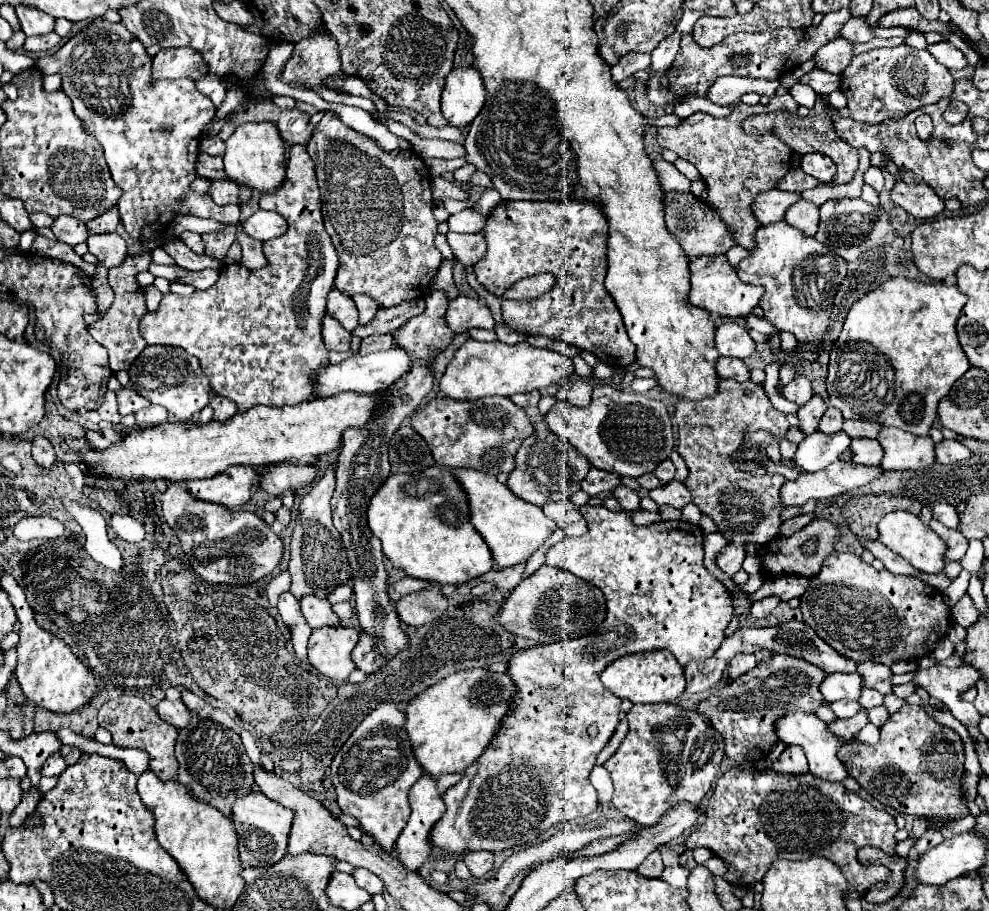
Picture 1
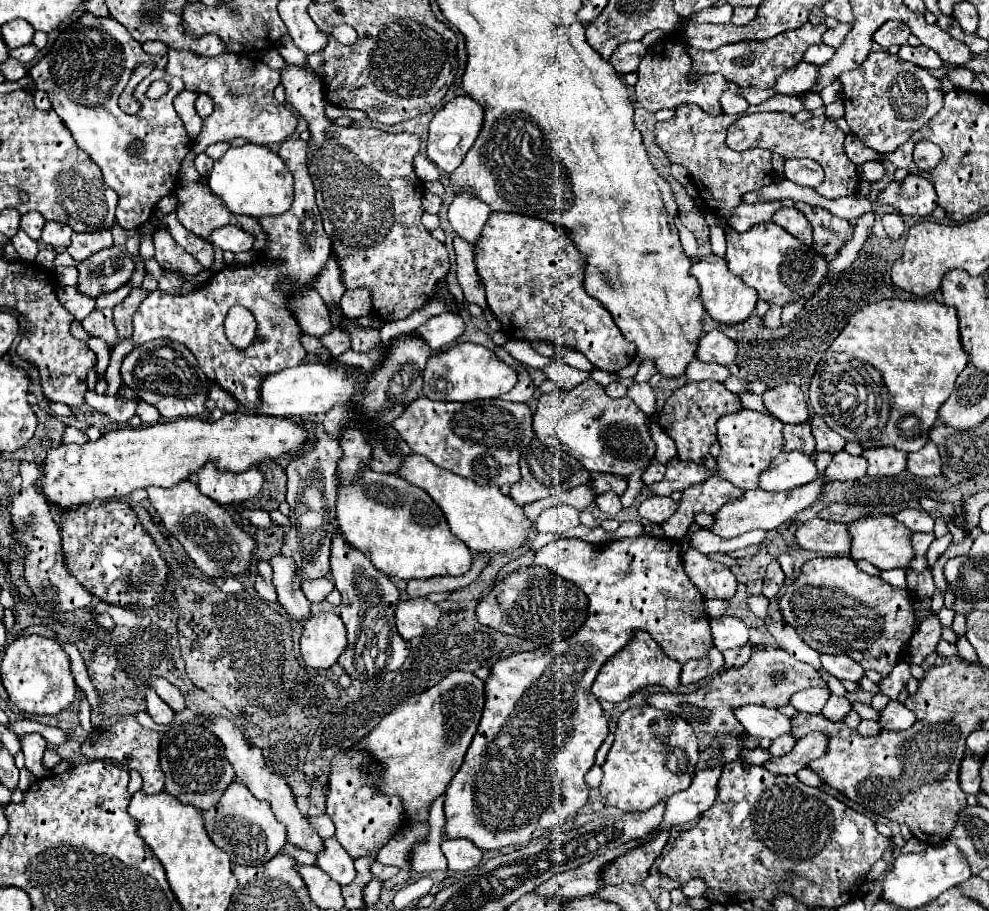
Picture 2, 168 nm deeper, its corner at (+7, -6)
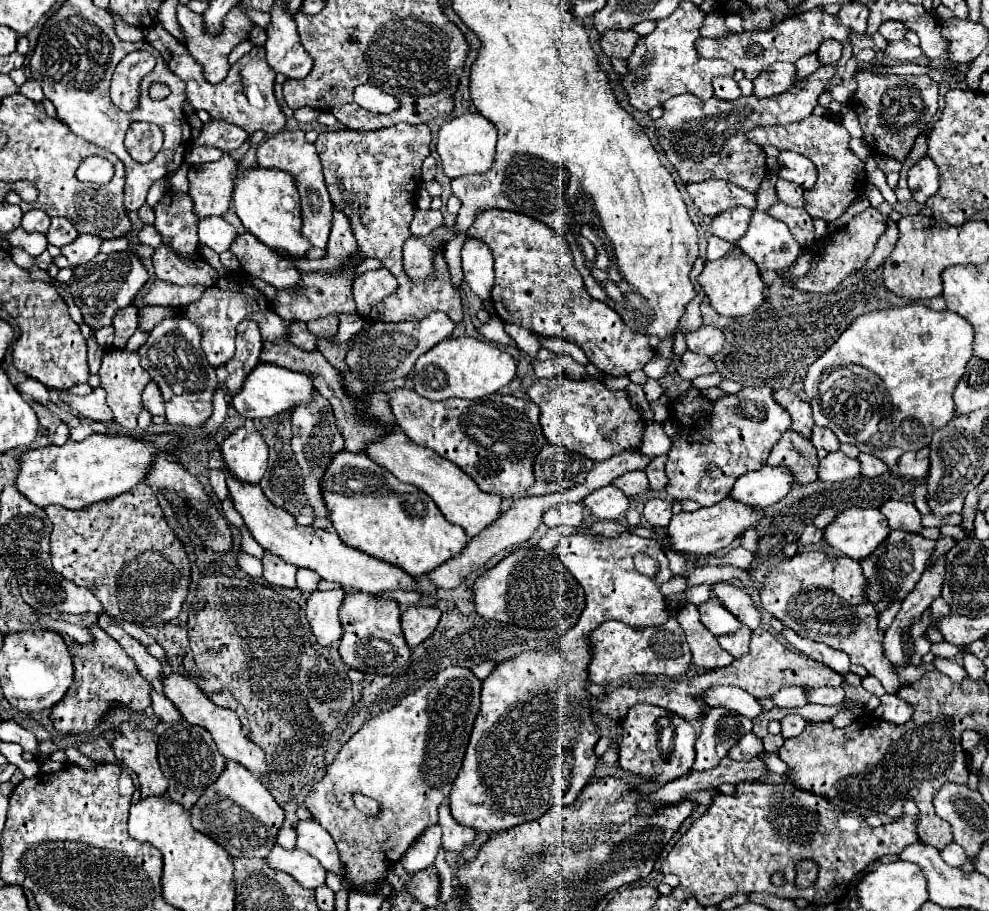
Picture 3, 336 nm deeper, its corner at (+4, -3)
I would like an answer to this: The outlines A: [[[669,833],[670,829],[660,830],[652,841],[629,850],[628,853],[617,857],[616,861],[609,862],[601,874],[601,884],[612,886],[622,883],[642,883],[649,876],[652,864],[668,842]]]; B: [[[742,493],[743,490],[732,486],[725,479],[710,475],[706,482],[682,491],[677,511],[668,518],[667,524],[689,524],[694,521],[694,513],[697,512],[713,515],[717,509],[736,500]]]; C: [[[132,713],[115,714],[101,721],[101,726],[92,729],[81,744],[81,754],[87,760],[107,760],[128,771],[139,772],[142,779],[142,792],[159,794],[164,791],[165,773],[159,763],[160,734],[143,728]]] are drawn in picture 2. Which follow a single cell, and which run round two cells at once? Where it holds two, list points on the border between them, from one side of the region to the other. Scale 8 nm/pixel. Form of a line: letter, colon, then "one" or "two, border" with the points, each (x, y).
A: one
B: one
C: one

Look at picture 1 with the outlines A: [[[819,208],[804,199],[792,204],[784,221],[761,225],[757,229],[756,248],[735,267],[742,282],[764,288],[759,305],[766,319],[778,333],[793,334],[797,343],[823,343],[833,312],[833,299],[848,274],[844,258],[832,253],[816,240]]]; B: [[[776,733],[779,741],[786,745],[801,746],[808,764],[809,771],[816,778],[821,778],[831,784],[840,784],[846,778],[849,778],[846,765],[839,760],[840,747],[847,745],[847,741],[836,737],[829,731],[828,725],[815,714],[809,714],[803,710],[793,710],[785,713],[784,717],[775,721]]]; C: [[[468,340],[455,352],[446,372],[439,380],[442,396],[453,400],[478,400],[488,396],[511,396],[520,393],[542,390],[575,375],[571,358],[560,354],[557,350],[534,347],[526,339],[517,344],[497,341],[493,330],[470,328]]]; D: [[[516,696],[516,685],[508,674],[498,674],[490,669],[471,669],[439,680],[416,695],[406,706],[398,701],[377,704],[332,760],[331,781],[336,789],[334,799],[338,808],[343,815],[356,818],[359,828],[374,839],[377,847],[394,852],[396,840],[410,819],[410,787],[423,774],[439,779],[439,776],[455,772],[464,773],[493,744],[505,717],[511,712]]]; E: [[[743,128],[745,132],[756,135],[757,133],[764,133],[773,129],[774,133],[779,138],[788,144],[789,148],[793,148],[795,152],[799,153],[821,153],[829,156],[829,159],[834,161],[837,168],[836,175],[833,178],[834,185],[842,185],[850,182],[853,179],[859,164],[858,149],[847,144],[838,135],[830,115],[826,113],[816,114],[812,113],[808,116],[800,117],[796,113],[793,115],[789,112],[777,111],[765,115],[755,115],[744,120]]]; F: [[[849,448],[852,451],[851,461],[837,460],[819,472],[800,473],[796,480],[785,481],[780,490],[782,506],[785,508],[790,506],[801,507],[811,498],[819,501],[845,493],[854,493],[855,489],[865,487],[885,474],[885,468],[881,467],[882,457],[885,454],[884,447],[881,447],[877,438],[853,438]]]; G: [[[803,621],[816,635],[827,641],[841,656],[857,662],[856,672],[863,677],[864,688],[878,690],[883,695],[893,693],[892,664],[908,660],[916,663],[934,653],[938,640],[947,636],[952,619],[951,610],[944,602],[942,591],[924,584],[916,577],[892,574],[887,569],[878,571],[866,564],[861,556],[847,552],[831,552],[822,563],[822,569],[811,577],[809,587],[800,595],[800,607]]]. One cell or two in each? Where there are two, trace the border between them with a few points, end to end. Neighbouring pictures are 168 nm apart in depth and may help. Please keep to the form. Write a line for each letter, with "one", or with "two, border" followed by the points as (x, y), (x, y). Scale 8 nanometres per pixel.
A: two, border (784, 221), (797, 227), (805, 235), (814, 237)
B: one
C: two, border (469, 339), (483, 341), (496, 341)
D: two, border (405, 706), (404, 730), (407, 733), (415, 760), (424, 773)
E: one
F: two, border (850, 461), (869, 466), (873, 466), (876, 463), (880, 464)
G: two, border (857, 664), (864, 660), (874, 660), (884, 663), (888, 667)

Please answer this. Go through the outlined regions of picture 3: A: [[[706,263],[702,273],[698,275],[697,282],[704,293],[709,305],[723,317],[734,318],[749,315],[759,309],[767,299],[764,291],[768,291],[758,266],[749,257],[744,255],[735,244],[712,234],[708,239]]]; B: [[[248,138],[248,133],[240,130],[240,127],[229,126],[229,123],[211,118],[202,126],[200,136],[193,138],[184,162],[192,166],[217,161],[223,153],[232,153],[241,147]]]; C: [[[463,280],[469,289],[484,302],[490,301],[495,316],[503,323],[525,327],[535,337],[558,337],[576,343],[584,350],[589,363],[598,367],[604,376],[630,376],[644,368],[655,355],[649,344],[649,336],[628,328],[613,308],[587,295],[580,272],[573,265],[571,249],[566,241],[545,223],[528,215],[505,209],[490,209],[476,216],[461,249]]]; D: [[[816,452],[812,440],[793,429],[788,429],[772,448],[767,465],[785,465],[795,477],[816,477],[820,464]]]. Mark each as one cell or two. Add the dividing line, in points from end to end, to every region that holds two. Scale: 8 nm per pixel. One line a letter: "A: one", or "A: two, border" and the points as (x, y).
A: two, border (734, 245), (726, 254), (714, 259), (706, 259)
B: two, border (193, 144), (215, 146), (222, 153)
C: two, border (467, 236), (479, 238), (487, 245), (491, 252), (494, 278), (490, 291), (490, 300)
D: one

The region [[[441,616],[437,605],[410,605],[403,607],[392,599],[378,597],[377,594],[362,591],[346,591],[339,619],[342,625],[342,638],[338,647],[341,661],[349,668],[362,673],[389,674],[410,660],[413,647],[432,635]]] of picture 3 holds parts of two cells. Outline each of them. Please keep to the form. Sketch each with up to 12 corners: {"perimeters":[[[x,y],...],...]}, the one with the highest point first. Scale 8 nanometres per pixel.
{"perimeters":[[[346,591],[341,661],[389,674],[410,660],[402,609]],[[410,605],[401,629],[410,648],[432,635],[441,616],[437,605]]]}

